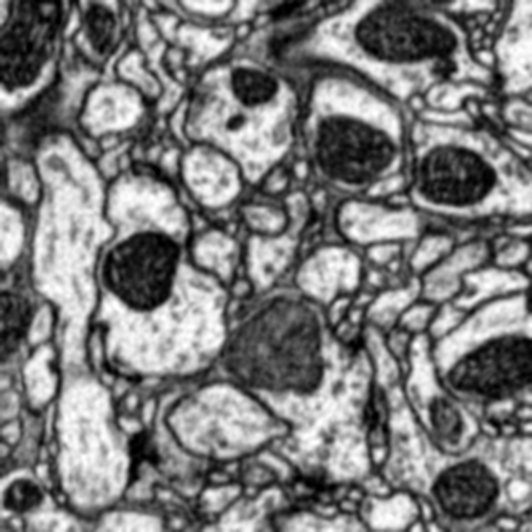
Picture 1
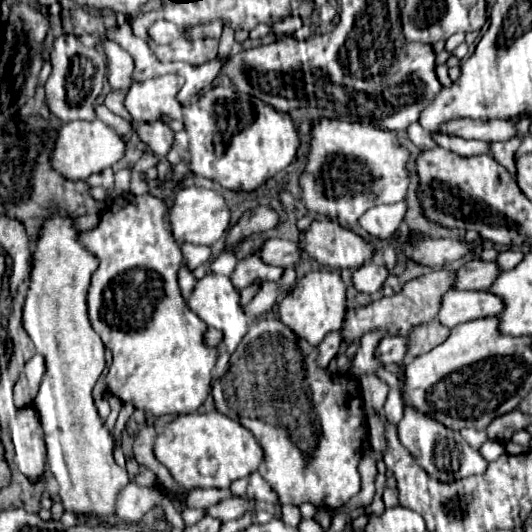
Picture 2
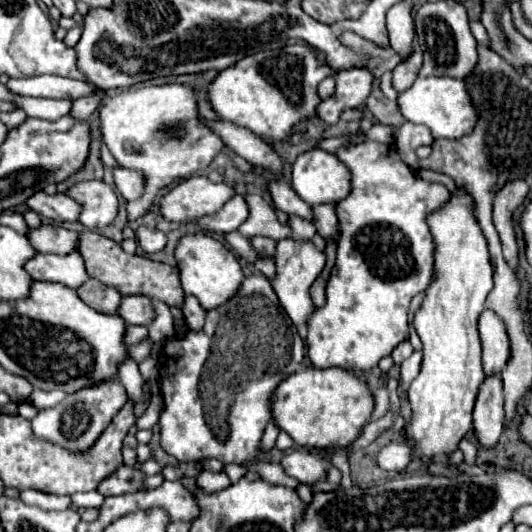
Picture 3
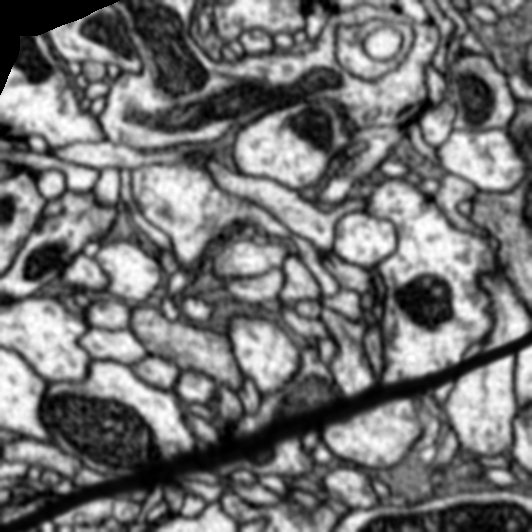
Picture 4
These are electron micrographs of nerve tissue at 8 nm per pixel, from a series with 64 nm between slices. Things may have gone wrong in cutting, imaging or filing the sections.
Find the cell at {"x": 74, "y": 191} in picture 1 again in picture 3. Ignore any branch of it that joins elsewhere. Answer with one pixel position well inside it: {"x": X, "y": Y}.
{"x": 441, "y": 397}

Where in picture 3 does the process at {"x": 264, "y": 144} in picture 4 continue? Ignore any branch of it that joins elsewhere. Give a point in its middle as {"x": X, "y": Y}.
{"x": 267, "y": 92}

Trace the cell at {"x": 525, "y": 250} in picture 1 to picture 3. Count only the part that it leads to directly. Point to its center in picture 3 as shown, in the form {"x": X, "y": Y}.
{"x": 55, "y": 240}

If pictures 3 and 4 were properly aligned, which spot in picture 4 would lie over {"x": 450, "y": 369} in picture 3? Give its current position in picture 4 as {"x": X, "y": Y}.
{"x": 487, "y": 386}

